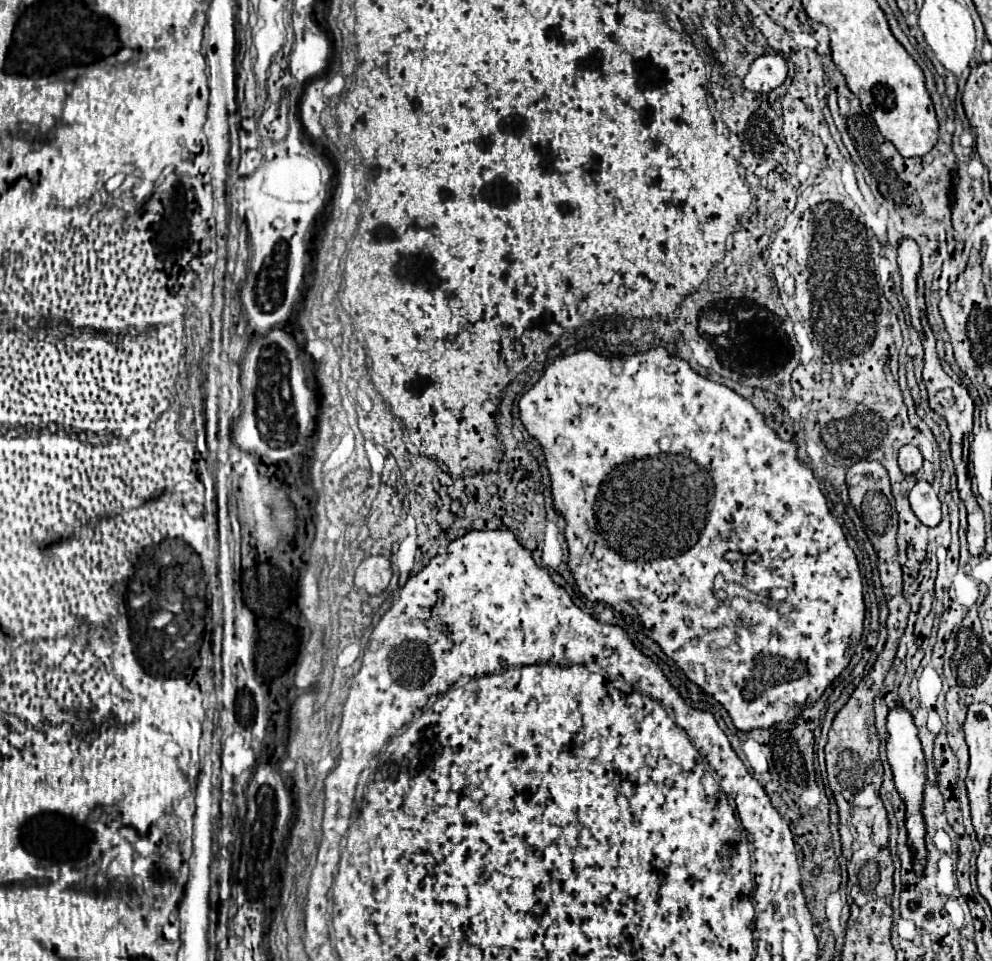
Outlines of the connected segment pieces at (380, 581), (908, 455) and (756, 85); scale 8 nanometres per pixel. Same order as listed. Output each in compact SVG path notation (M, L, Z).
M370 555L356 569L354 585L366 589L370 595L378 595L388 587L390 579L392 579L390 559L384 555Z
M904 445L898 451L898 465L904 473L916 473L922 467L922 455L916 445Z
M766 53L752 61L744 77L744 87L754 93L768 93L784 83L786 73L786 59L780 53Z

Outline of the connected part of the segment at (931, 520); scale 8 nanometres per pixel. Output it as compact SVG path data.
M918 481L910 491L910 505L912 505L914 515L926 527L936 527L942 521L940 499L938 499L938 493L934 491L932 483Z

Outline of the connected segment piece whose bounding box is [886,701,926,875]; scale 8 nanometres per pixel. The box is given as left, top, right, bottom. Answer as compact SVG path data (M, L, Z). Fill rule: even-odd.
M896 701L894 707L890 709L890 713L888 713L888 717L886 717L886 731L888 731L886 755L888 755L888 763L890 763L890 767L892 767L892 773L894 773L896 789L898 789L900 797L902 797L904 803L906 803L908 843L910 843L910 847L916 851L914 867L916 867L918 875L922 875L922 865L924 865L926 849L924 849L924 819L922 819L922 815L920 815L920 801L922 801L922 787L924 787L924 781L926 781L926 763L924 763L920 739L918 739L918 727L914 725L914 717L912 717L910 711L902 705L902 701Z

